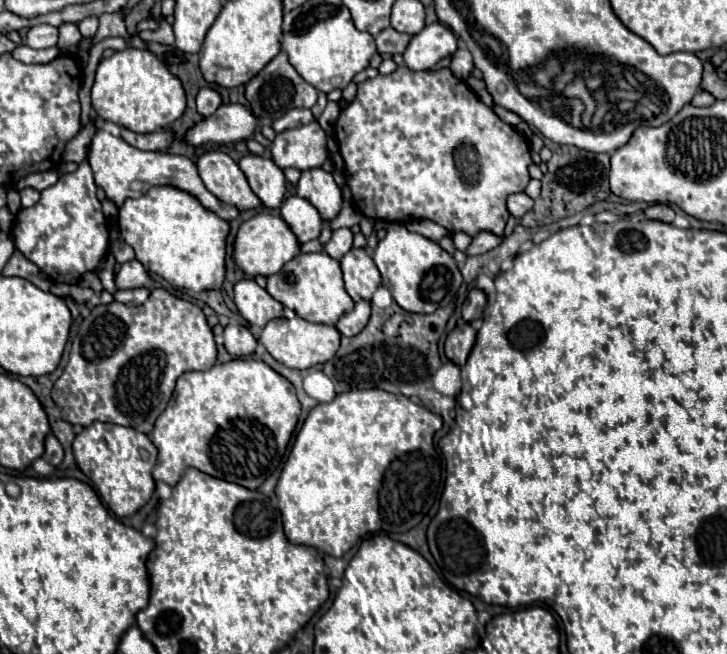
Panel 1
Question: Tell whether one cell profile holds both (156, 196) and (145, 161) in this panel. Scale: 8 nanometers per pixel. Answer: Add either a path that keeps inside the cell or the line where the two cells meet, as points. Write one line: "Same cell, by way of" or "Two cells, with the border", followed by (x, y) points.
Two cells, with the border (119, 207), (128, 198), (139, 198), (142, 194), (148, 192), (152, 186), (176, 186), (176, 188), (185, 190), (196, 198)

